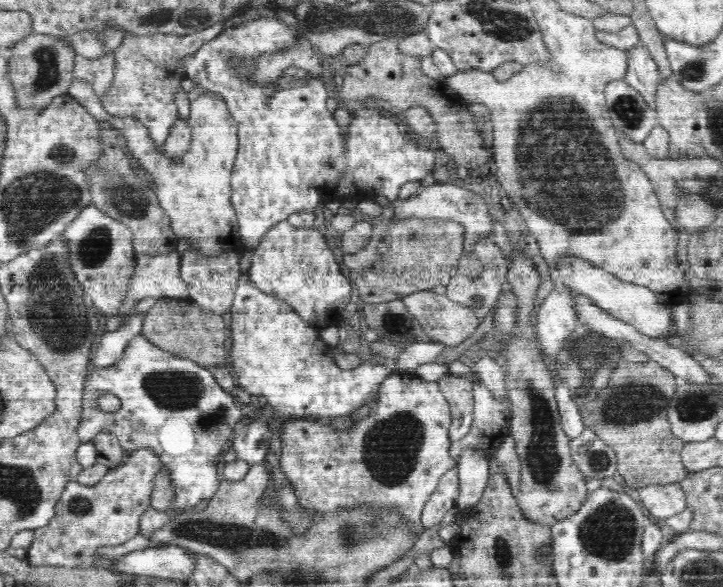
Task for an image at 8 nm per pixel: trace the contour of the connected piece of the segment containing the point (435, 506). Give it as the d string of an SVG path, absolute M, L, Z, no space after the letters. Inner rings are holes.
M452 472L445 478L440 478L435 491L426 500L421 514L424 529L431 528L444 519L444 516L455 507L459 495L459 479Z

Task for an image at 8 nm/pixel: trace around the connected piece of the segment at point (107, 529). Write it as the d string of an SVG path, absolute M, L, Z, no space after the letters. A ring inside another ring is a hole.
M138 450L130 453L128 462L121 463L111 469L106 476L95 485L84 486L79 482L70 481L66 485L58 504L54 518L46 526L33 529L34 538L28 548L28 558L32 565L60 565L68 567L92 567L99 555L96 548L122 544L139 534L140 515L150 504L150 480L156 471L160 471L159 462L151 452Z

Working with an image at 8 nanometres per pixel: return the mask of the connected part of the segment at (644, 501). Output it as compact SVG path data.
M679 482L636 487L631 493L652 519L667 519L687 506L686 491Z

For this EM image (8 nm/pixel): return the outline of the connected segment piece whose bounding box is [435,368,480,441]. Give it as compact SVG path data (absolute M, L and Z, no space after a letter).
M473 368L466 375L457 375L448 370L435 381L449 404L450 438L453 441L462 440L474 424L474 388L480 381L479 374Z

